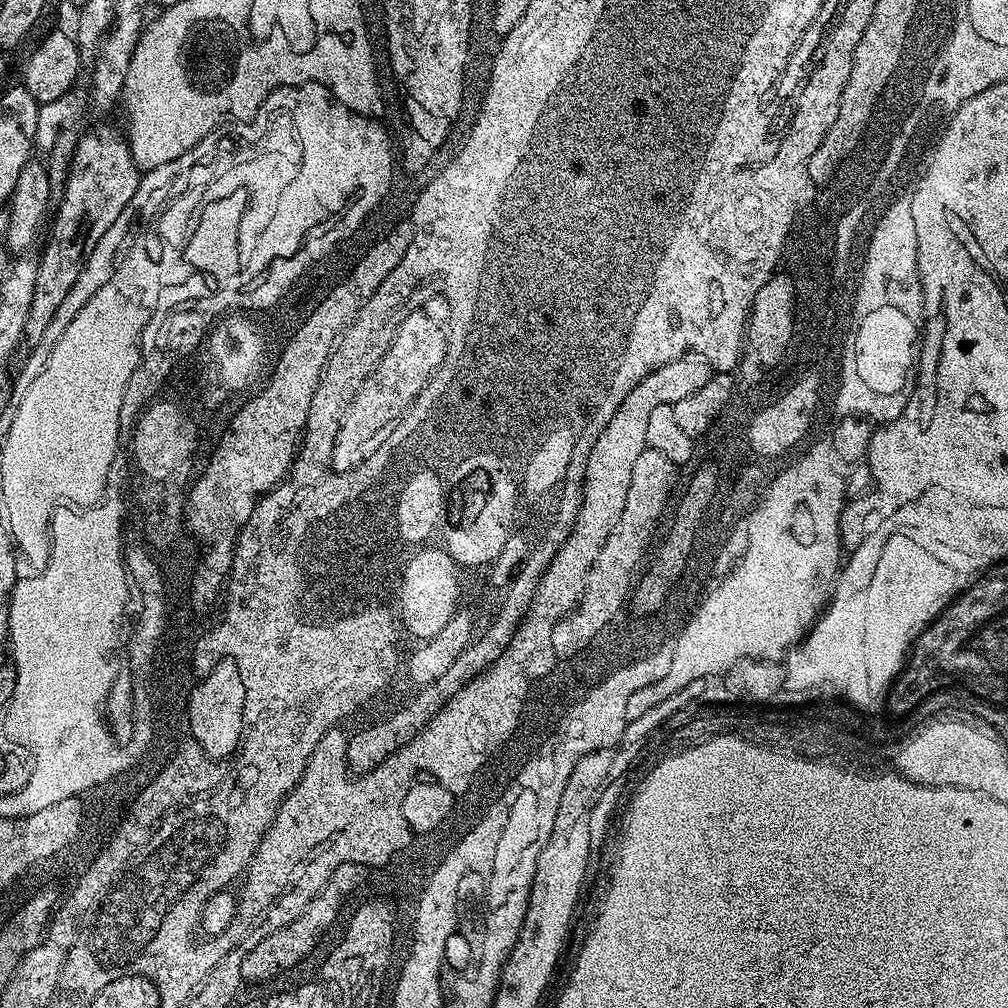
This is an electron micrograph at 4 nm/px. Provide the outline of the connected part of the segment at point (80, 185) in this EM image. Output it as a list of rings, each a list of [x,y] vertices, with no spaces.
[[[100,124],[77,139],[68,181],[58,196],[60,209],[57,212],[55,209],[51,217],[46,232],[48,245],[44,253],[38,256],[38,278],[34,302],[24,327],[25,341],[38,342],[44,336],[46,326],[50,326],[54,314],[58,314],[58,306],[62,306],[66,294],[74,290],[74,282],[78,282],[78,274],[82,274],[94,246],[98,246],[98,238],[102,238],[102,234],[106,234],[106,230],[118,222],[122,210],[126,210],[130,198],[134,198],[138,190],[142,173],[136,167],[125,133],[121,129],[120,132],[108,124]]]

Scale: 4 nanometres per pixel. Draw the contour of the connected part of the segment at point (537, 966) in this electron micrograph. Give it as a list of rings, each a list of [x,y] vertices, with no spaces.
[[[577,767],[575,774],[570,774],[570,792],[568,800],[562,802],[560,820],[554,822],[554,835],[552,844],[547,844],[542,862],[536,871],[536,892],[530,896],[530,911],[528,924],[522,926],[522,935],[517,942],[512,956],[512,964],[506,965],[504,988],[544,988],[546,979],[546,966],[552,965],[554,949],[560,948],[562,925],[568,924],[570,902],[576,900],[576,883],[584,873],[584,804],[592,804],[592,788],[600,788],[600,780],[608,780],[604,776],[604,768],[598,768],[600,776],[592,776],[592,768]]]

